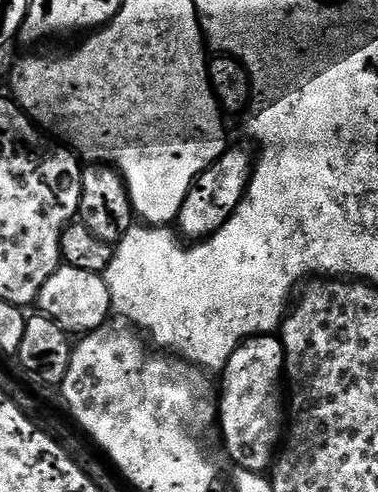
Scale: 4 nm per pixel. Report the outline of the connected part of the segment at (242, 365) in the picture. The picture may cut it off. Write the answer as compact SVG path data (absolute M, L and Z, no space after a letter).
M264 335L262 337L251 337L248 341L242 341L237 347L237 351L233 351L233 355L227 360L227 365L221 371L221 377L223 377L223 389L221 385L221 396L218 398L217 404L219 407L219 415L217 418L218 428L223 428L223 441L227 444L227 453L236 462L234 463L238 468L248 469L254 473L266 474L268 470L272 468L273 462L277 456L277 450L281 445L281 434L285 429L285 366L283 364L283 342L278 336Z

